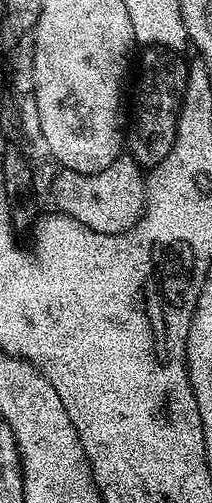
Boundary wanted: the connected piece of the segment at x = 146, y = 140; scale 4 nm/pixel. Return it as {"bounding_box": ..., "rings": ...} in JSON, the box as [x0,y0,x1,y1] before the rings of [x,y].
{"bounding_box":[123,45,188,167],"rings":[[[159,45],[128,47],[127,65],[124,66],[123,86],[128,87],[128,124],[124,129],[124,145],[129,156],[143,167],[153,167],[172,151],[180,107],[184,99],[184,87],[188,83],[188,65],[181,61],[179,54]]]}

